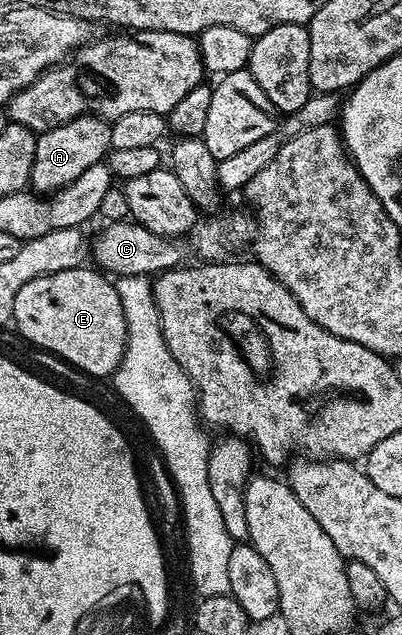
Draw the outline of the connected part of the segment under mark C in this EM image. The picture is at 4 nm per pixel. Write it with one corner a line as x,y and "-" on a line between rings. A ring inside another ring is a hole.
127,220
111,222
101,227
95,238
92,238
92,262
99,271
110,276
157,276
163,270
172,270
183,265
186,254
185,241
177,238
165,238
150,232
140,223

